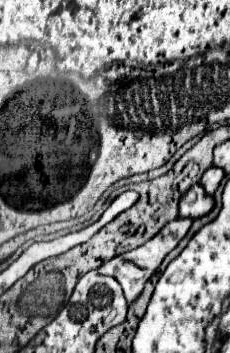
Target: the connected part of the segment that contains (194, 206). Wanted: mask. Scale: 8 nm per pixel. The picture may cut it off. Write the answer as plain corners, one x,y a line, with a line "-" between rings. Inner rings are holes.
199,184
191,186
179,200
179,218
201,218
213,208
213,198
203,192

